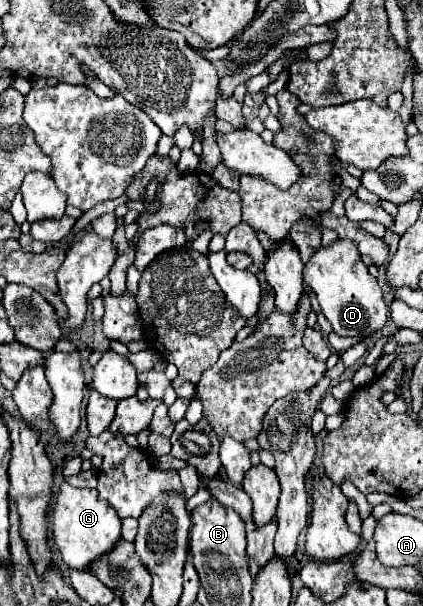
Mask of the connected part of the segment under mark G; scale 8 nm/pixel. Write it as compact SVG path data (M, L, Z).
M62 484L58 492L58 502L54 504L54 516L52 516L52 532L54 540L62 552L62 560L68 568L80 570L80 572L90 572L92 562L96 558L102 558L104 554L110 554L112 546L120 542L122 534L122 520L112 510L112 506L104 500L98 498L96 490L90 488L74 488L70 484Z

